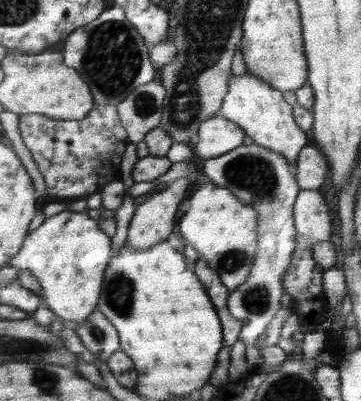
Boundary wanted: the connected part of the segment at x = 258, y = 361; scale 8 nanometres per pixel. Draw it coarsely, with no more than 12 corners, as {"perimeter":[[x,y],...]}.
{"perimeter":[[258,144],[202,173],[258,213],[258,261],[229,295],[252,374],[256,339],[282,307],[298,237],[300,186]]}

